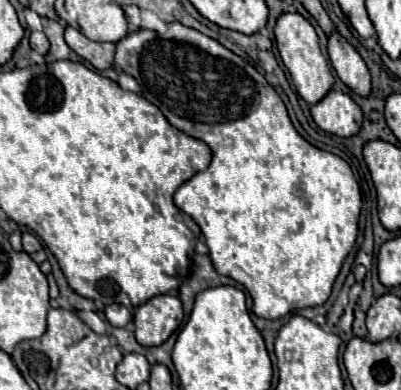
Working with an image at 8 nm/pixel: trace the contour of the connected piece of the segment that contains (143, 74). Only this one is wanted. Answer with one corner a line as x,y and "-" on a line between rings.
171,23
171,29
163,35
155,33
155,31
135,31
125,35
119,43
117,43
117,55
115,55
115,65
121,67
125,73
133,75
135,81
143,87
143,97
149,99
153,105
157,105
163,115
167,117
167,121
177,127
179,131
205,141
211,147
213,153
213,161
211,165
197,173
195,177
191,177
187,183
183,183
177,191
175,191
175,205
185,211
187,215
191,215
195,219
195,223
201,227
201,233
205,237
205,243
209,247
209,257
213,261
213,267
217,269
217,273
227,275
231,279
235,279
237,283
245,285
245,289
249,291
251,299
253,299
253,313
257,317
263,319
281,319
291,311
297,309
307,309
307,307
317,307
323,305
333,289
333,283
341,271
341,265
347,257
347,253
351,251
351,247
357,241
357,225
359,225
359,213
361,213
361,191
359,191
359,183
353,177
351,167
337,155
327,153
317,149
315,145
307,143
293,127
289,113
285,109
285,103
281,101
281,97
275,93
275,89
265,81
265,77
247,61
243,61
239,55
231,53
229,49
225,49
221,43
213,41
211,37
189,29
181,23

